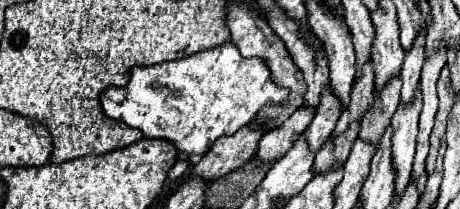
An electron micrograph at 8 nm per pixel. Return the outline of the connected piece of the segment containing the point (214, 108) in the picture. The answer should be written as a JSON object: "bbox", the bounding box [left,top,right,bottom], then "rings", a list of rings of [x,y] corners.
{"bbox":[99,42,287,156],"rings":[[[225,42],[183,60],[135,66],[129,84],[123,88],[105,88],[99,102],[109,118],[141,130],[145,138],[161,138],[171,142],[181,154],[203,156],[217,138],[235,134],[255,120],[265,104],[283,102],[287,94],[287,88],[271,82],[263,60],[243,58],[231,42]]]}

